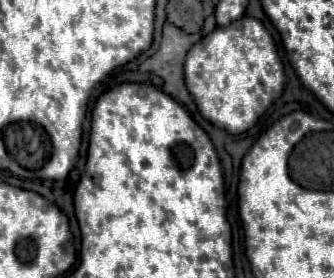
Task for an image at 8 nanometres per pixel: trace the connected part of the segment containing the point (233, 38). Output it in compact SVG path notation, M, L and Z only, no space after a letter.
M242 16L224 28L218 26L196 42L186 56L184 74L200 114L230 134L252 128L284 88L284 68L274 40L264 24L252 16Z

